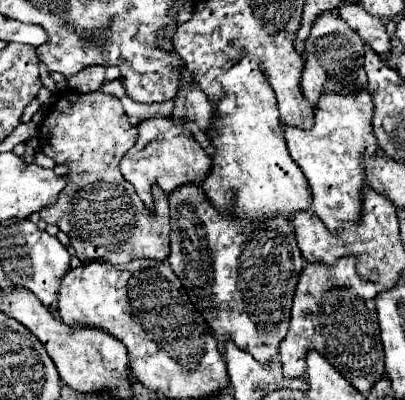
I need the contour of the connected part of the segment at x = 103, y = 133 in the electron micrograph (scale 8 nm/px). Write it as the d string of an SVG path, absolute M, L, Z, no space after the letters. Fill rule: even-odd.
M67 90L61 92L51 112L45 116L43 124L39 126L39 144L45 154L49 154L57 164L69 166L69 184L59 194L57 204L43 208L39 212L41 220L47 224L55 224L61 232L65 232L71 240L71 246L75 250L75 256L81 262L91 260L107 260L111 264L129 264L137 258L151 258L157 262L163 262L169 256L169 202L167 196L155 188L155 214L145 208L145 204L139 200L135 188L121 176L119 172L119 160L121 156L135 144L137 140L137 128L129 124L129 118L119 102L119 98L103 94L103 92L75 92Z

